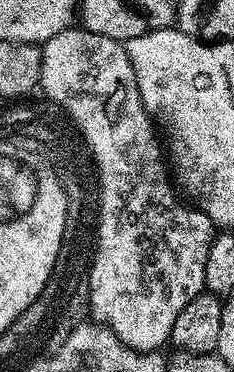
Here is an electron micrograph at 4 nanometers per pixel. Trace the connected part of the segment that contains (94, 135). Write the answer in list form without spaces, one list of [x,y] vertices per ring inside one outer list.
[[[71,27],[52,35],[41,50],[46,89],[74,113],[78,124],[86,130],[86,137],[101,162],[102,180],[105,181],[101,252],[94,269],[94,309],[97,309],[98,317],[114,325],[119,339],[128,347],[140,351],[161,350],[162,344],[165,346],[170,340],[172,327],[176,327],[176,315],[180,315],[180,311],[206,288],[204,263],[208,263],[208,249],[216,226],[196,207],[178,202],[179,194],[164,160],[164,145],[140,99],[127,46],[99,33]]]

